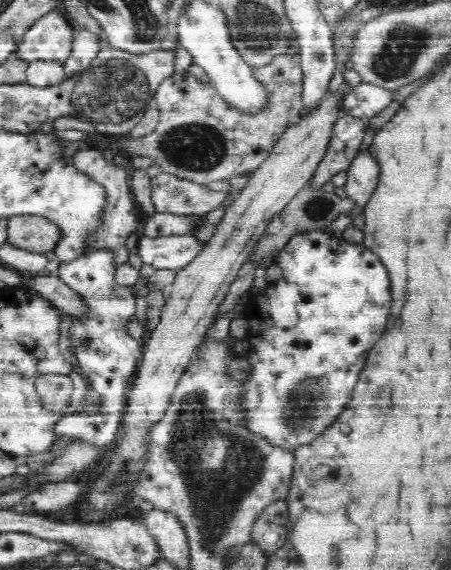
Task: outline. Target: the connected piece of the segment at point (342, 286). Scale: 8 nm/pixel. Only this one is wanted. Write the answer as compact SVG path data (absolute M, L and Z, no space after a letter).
M328 230L322 232L309 232L299 234L291 238L287 245L277 255L276 264L282 268L282 277L276 282L269 284L262 291L254 291L249 295L247 309L240 316L247 321L248 342L250 343L245 358L250 364L250 376L248 380L238 381L238 390L235 391L233 404L235 412L238 413L239 428L246 429L250 437L254 437L255 442L259 444L270 445L272 449L278 449L278 452L294 454L298 449L310 448L320 438L335 426L337 418L345 412L345 408L354 398L354 390L357 390L361 382L361 374L364 372L368 354L372 346L382 338L388 316L390 316L390 281L386 274L386 269L382 268L382 263L370 249L361 245L351 245L344 239L337 240Z

